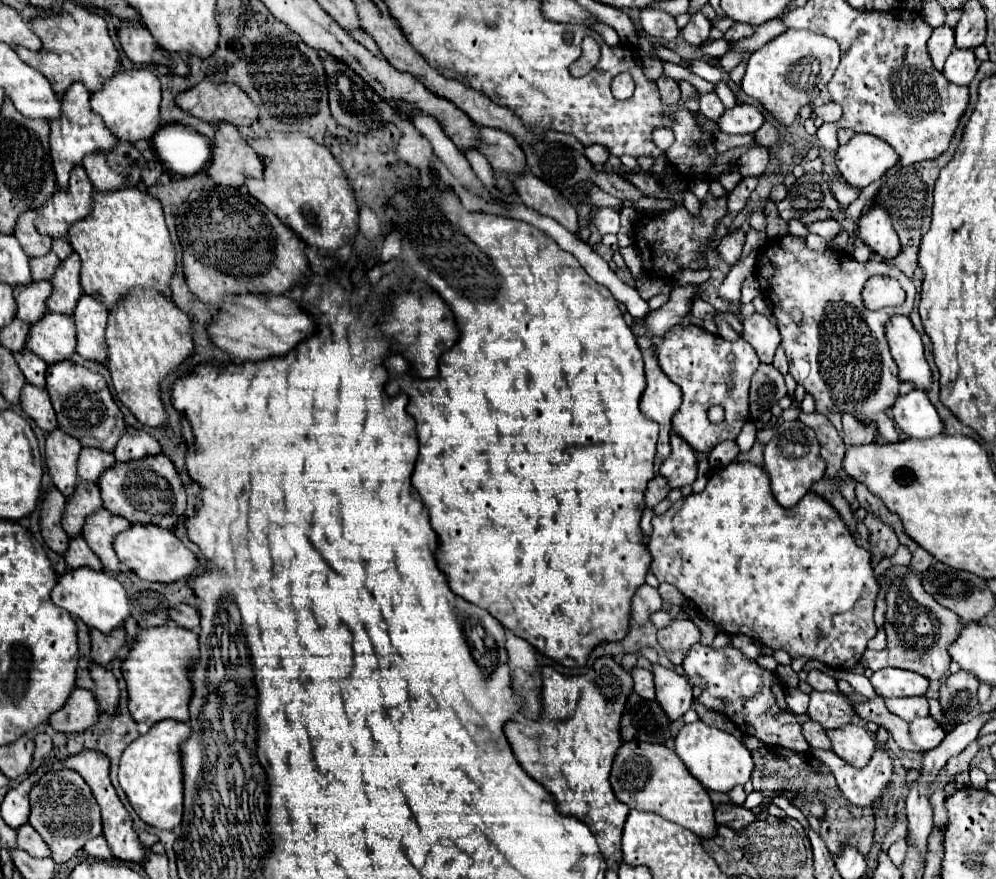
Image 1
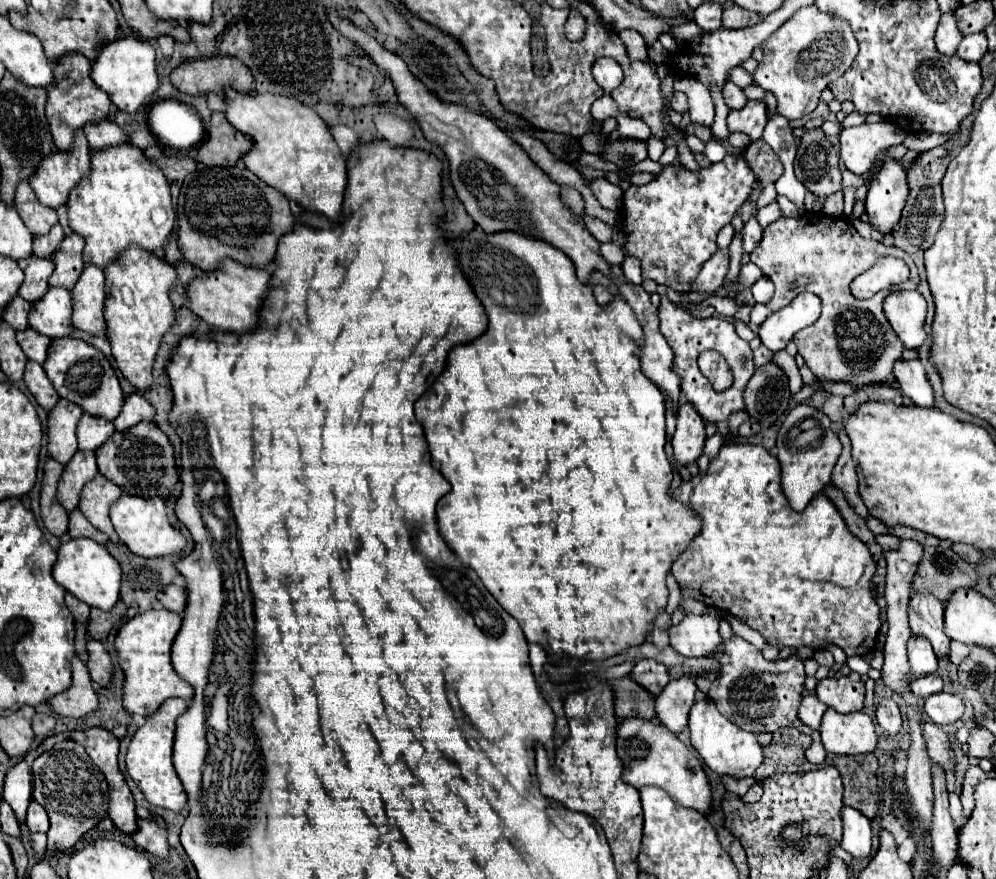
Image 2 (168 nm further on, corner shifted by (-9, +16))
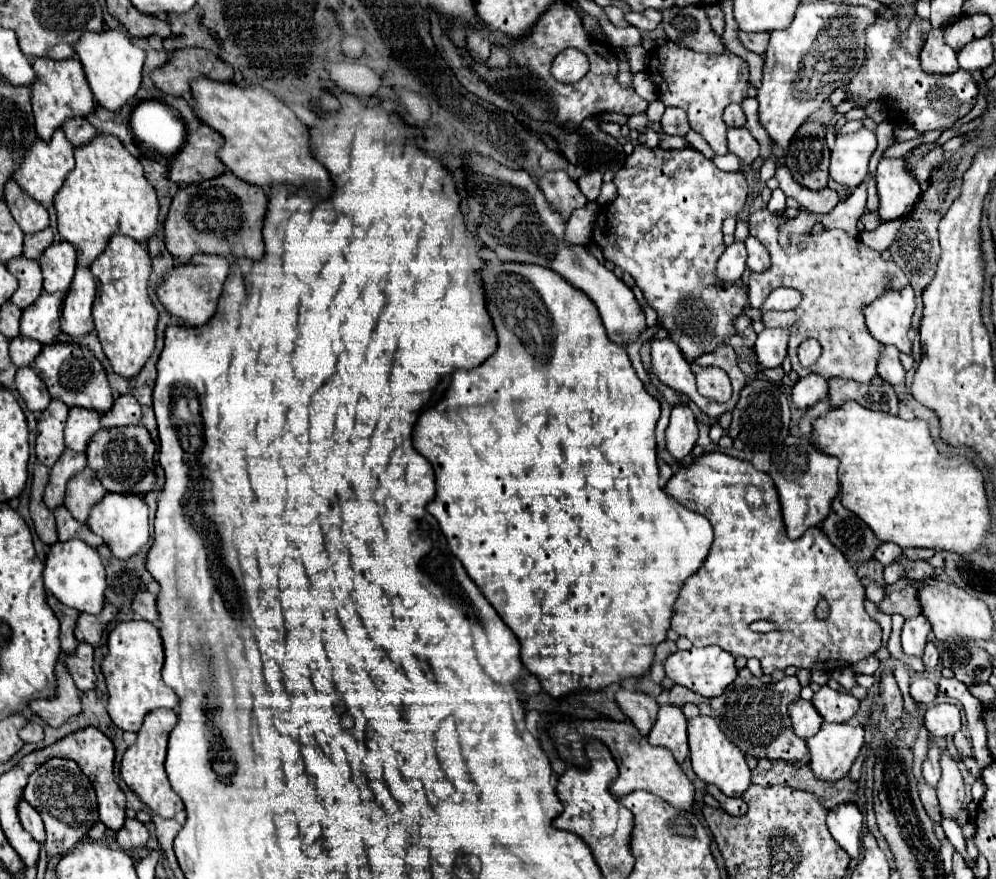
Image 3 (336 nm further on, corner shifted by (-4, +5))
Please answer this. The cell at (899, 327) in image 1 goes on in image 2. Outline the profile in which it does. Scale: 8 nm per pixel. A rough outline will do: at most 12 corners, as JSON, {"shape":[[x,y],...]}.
{"shape":[[917,290],[891,292],[883,310],[905,348],[927,340],[927,302]]}

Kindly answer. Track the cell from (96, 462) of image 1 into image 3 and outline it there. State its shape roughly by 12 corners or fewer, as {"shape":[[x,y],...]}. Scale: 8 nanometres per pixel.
{"shape":[[72,407],[64,429],[66,447],[84,453],[100,429],[100,415]]}

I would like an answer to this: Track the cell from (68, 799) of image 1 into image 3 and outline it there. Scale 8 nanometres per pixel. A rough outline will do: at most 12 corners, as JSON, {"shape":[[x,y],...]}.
{"shape":[[50,759],[24,799],[44,821],[48,855],[64,855],[98,821],[80,767]]}

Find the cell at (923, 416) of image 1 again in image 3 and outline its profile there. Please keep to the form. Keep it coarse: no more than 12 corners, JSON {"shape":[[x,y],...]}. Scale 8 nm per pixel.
{"shape":[[884,345],[878,375],[890,385],[904,383],[898,351]]}

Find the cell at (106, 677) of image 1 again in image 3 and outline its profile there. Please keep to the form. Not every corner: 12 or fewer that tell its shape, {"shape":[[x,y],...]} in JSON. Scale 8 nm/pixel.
{"shape":[[78,643],[74,655],[60,653],[80,691],[96,685],[94,649]]}

